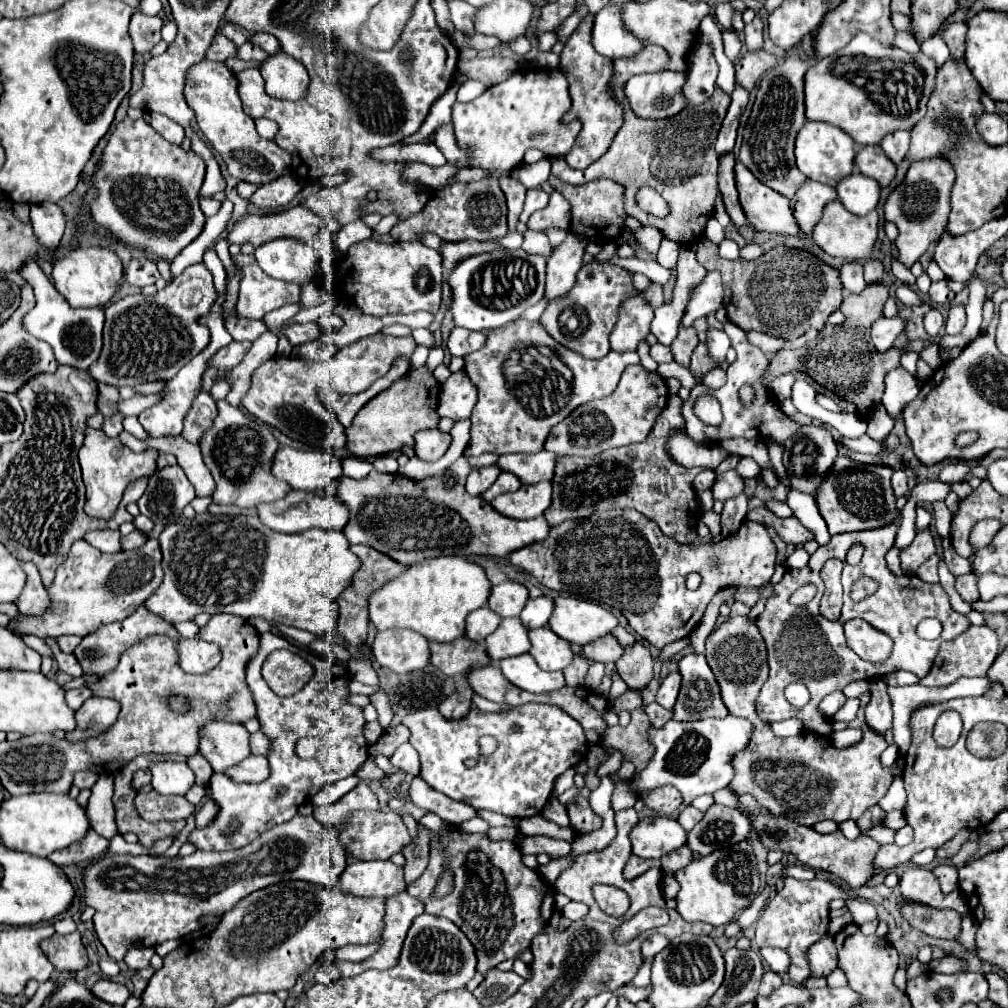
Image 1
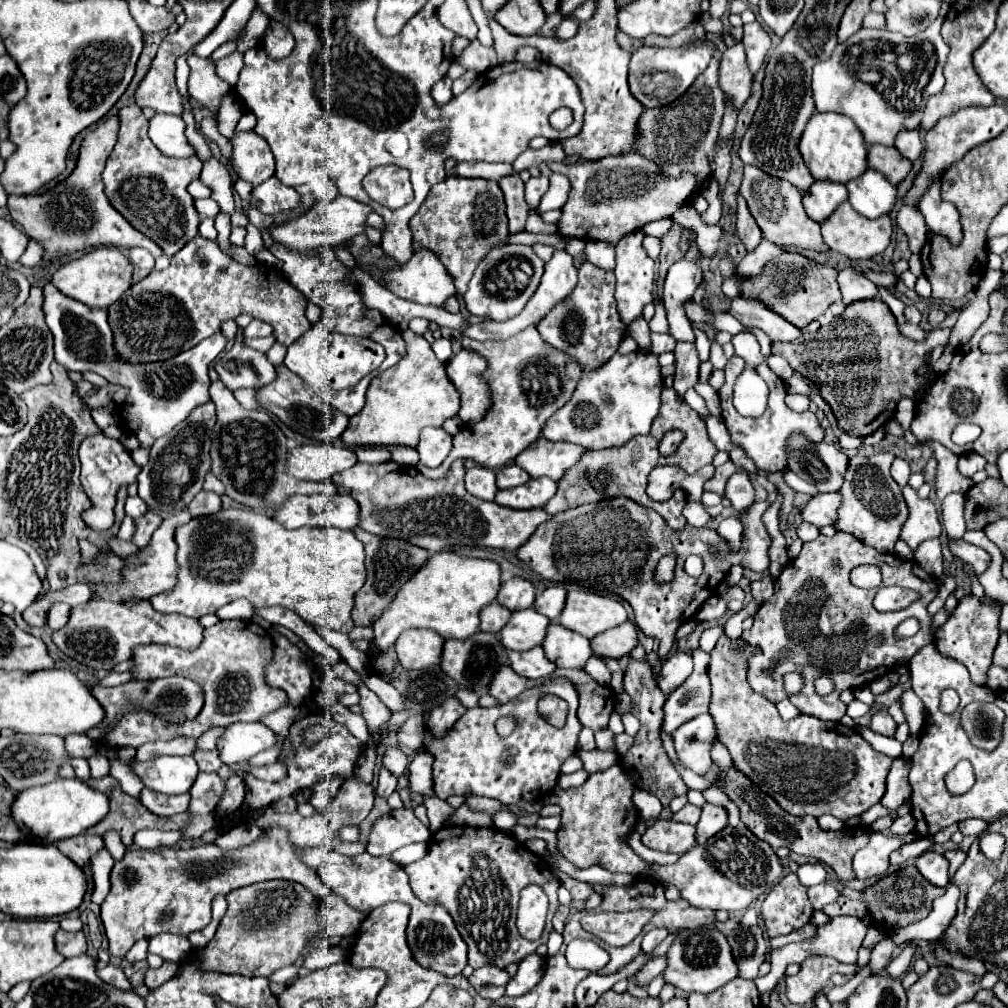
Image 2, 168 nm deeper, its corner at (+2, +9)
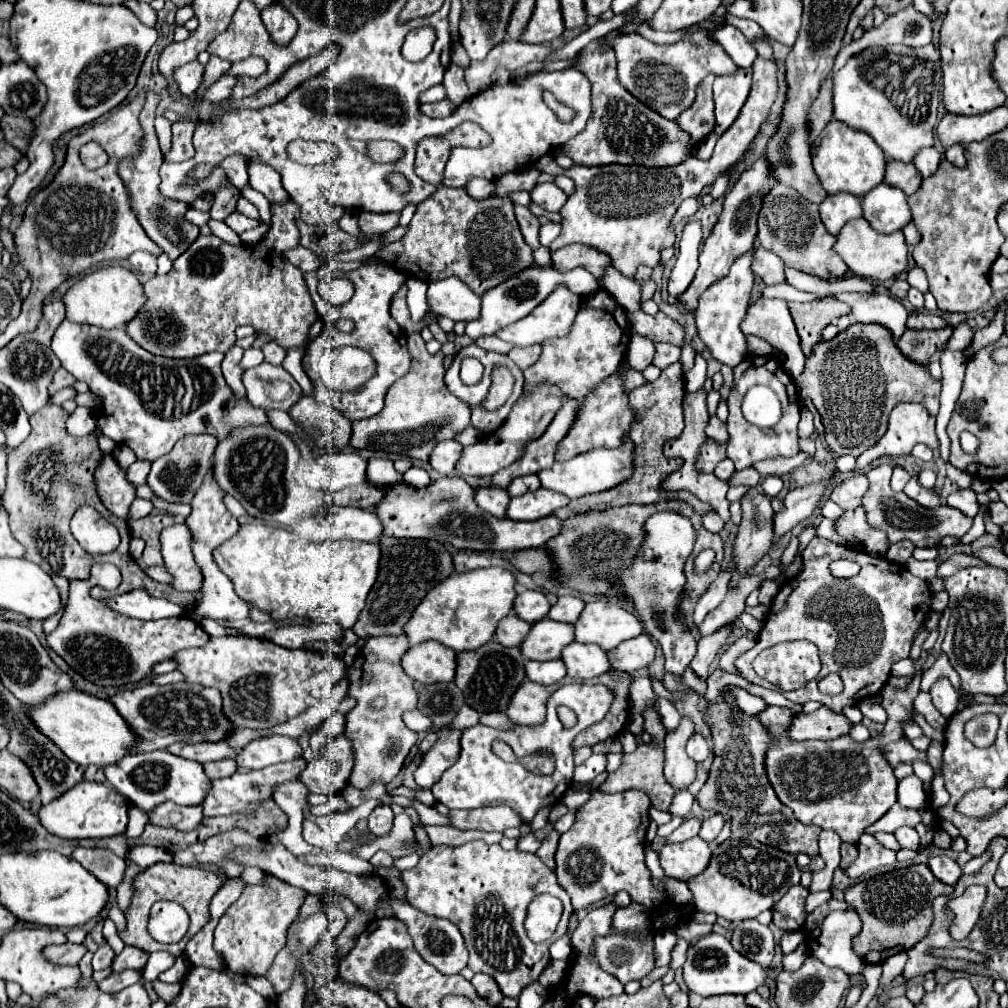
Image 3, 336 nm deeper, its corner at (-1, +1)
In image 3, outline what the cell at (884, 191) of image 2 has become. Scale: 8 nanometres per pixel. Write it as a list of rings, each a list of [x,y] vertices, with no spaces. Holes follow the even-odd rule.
[[[881,183],[861,197],[863,217],[877,233],[893,233],[911,221],[907,197],[901,189]]]

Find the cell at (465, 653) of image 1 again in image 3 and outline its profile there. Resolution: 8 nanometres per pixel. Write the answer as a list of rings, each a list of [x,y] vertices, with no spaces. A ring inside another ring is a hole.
[[[489,641],[489,645],[483,645],[481,649],[457,655],[455,685],[463,691],[465,703],[471,705],[475,711],[479,711],[479,713],[501,711],[509,705],[511,695],[525,679],[523,665],[525,665],[525,659],[523,659],[519,647],[503,647],[497,641]]]

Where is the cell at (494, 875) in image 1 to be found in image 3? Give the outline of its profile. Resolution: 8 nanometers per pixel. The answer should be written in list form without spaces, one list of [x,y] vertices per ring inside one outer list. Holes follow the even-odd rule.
[[[481,839],[457,847],[435,845],[421,857],[417,867],[401,873],[401,881],[413,907],[433,917],[449,919],[461,929],[469,949],[469,969],[491,975],[507,997],[517,997],[551,963],[549,945],[567,933],[567,921],[573,911],[571,899],[557,885],[555,873],[537,855],[505,851],[501,845],[487,845]],[[539,893],[559,897],[563,901],[563,917],[549,941],[533,945],[525,935],[523,921],[527,905]]]

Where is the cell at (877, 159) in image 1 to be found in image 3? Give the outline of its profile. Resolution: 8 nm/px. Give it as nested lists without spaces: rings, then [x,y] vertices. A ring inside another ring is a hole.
[[[887,161],[885,169],[885,183],[891,187],[899,187],[905,195],[913,195],[921,185],[921,173],[917,173],[913,163],[901,163],[901,161]]]

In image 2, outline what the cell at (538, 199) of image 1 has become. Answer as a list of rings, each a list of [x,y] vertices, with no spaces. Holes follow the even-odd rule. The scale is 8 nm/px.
[[[544,175],[530,177],[530,181],[526,183],[526,203],[530,205],[532,211],[538,209],[540,199],[544,197],[546,191],[548,191],[548,177],[544,177]]]

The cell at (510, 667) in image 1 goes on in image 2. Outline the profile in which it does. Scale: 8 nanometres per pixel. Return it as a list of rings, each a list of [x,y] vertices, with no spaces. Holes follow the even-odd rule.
[[[542,647],[526,653],[510,653],[510,667],[528,679],[546,679],[556,669],[556,665],[544,655]]]

